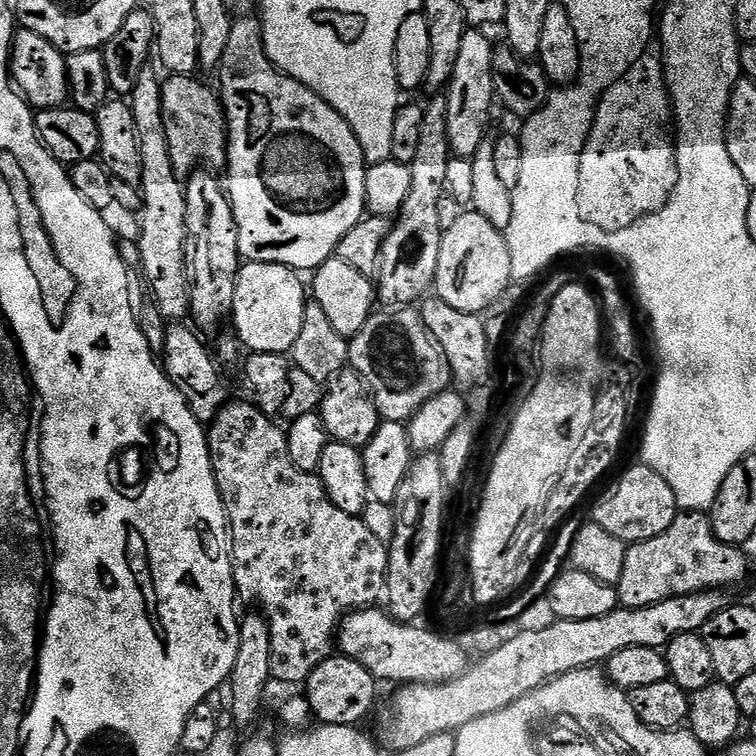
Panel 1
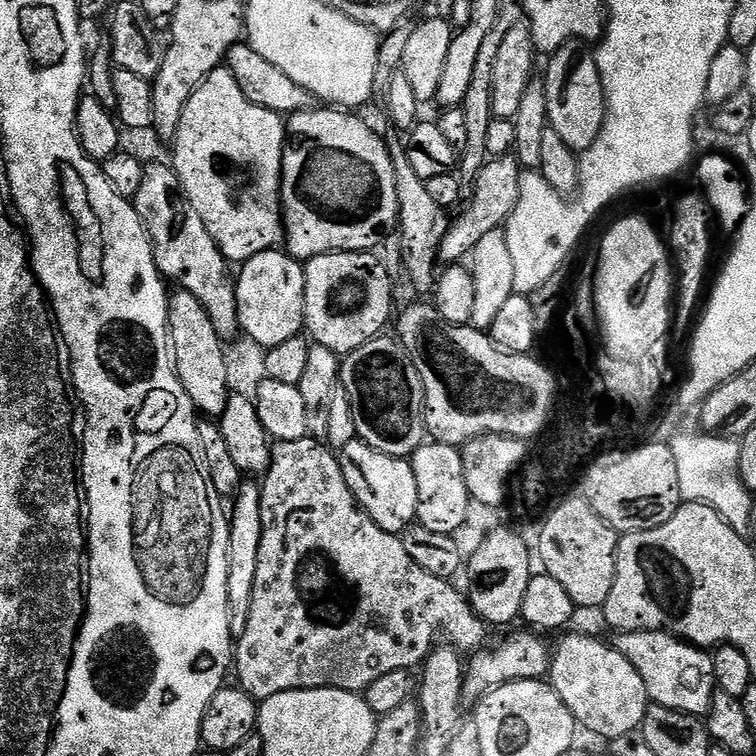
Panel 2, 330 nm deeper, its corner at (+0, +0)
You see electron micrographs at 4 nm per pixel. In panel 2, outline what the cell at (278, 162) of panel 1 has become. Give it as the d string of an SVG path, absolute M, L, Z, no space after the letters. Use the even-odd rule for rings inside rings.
M317 106L306 112L296 112L294 115L287 117L286 120L286 132L287 140L284 146L284 157L282 158L282 178L280 179L280 202L282 205L282 211L284 213L284 234L286 237L286 251L288 255L293 256L295 260L301 262L307 262L315 258L315 256L321 256L327 252L372 252L375 250L384 239L386 239L392 233L397 231L400 222L400 211L398 210L398 190L394 186L394 162L390 162L390 154L388 153L388 145L372 128L367 128L362 121L359 120L359 115L349 114L344 110L333 110L328 106Z

